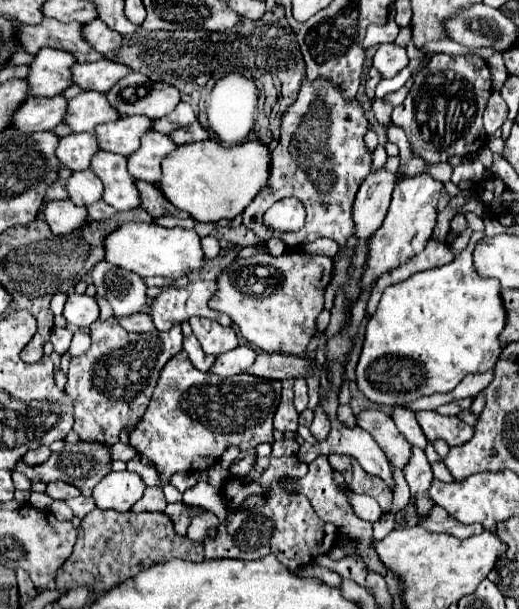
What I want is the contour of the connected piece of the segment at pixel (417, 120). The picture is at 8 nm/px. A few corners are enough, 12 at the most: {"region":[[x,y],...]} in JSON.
{"region":[[433,55],[393,125],[427,163],[487,141],[487,61]]}

